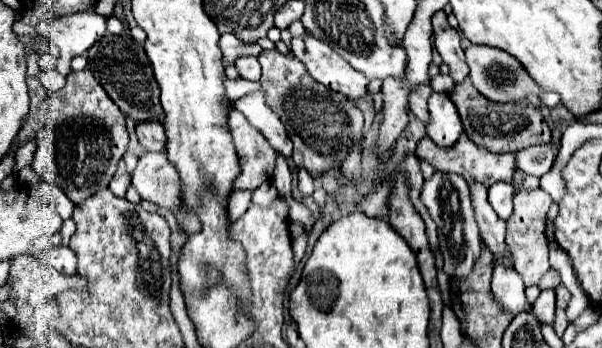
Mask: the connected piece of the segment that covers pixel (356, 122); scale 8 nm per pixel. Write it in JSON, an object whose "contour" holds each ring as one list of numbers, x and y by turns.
{"contour":[[273,48,263,50,257,58,263,68,261,88,267,92,267,104,275,114,279,114,289,138,293,140,297,168,305,168,317,180,321,174,345,160,355,140,359,140,359,146,363,148,363,112,347,96,315,82,307,74,303,62,299,62,291,52,279,54]]}

